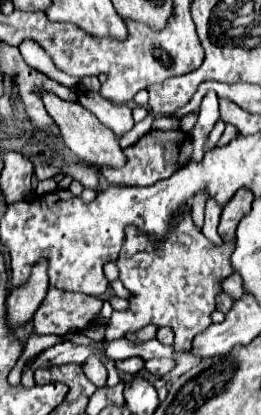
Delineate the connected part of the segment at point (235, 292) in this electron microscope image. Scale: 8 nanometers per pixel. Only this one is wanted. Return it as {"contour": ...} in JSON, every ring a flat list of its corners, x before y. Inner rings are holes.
{"contour":[[232,274,230,278,226,278,226,282,222,282,224,286,224,292,230,294,234,300,238,300,242,294,244,294,244,284,242,284,242,278,236,274]]}

